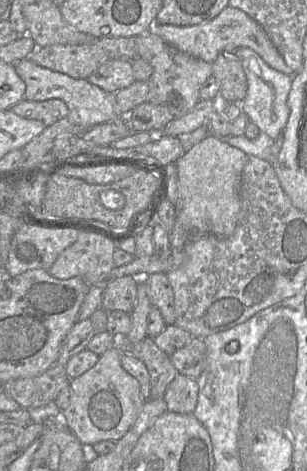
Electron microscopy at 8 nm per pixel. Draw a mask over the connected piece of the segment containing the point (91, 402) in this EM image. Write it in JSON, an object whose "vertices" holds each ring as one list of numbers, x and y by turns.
{"vertices":[[117,346,106,350,92,368,70,380,70,402,68,407,62,410,61,419,82,444,94,445,104,440,118,441,126,434,142,410,145,400,141,395,140,383,122,367,121,354]]}

